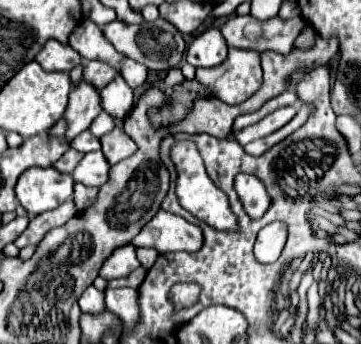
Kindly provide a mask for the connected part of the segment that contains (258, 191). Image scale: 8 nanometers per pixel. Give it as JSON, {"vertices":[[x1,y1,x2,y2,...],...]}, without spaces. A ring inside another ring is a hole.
{"vertices":[[251,174,235,176,235,192,249,218,259,218,269,208,269,196,265,192,265,186,261,186,261,180]]}

